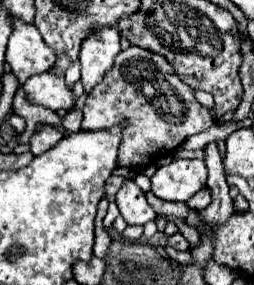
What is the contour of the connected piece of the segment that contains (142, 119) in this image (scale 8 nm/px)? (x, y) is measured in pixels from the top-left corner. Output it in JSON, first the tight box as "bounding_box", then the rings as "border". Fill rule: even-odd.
{"bounding_box":[81,46,215,168],"border":[[[129,46],[127,50],[119,52],[113,68],[105,74],[105,80],[101,80],[101,84],[87,94],[81,128],[101,130],[123,120],[127,120],[129,126],[123,130],[119,166],[129,168],[157,164],[169,152],[179,148],[189,136],[199,134],[215,124],[215,118],[195,100],[193,88],[179,80],[171,64],[163,56],[137,46]]]}

